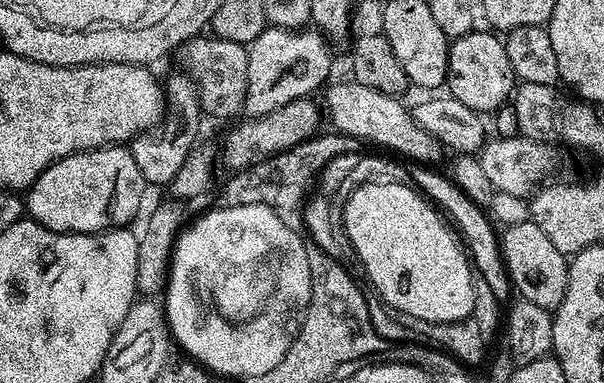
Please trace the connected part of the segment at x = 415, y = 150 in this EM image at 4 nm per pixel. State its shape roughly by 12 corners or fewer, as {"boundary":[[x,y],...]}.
{"boundary":[[352,79],[326,86],[336,134],[435,163],[438,139],[399,97]]}

